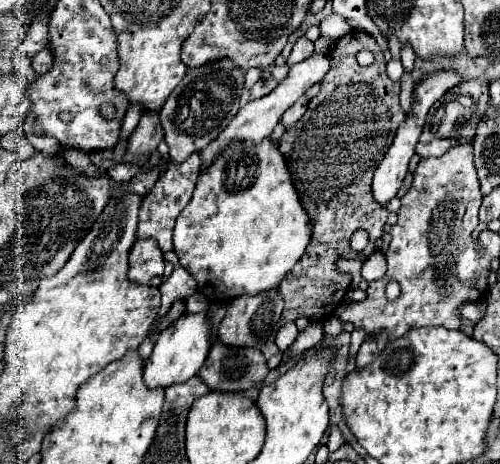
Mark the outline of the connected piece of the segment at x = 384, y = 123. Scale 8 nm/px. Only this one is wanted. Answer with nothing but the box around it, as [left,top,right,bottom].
[279,31,405,319]

